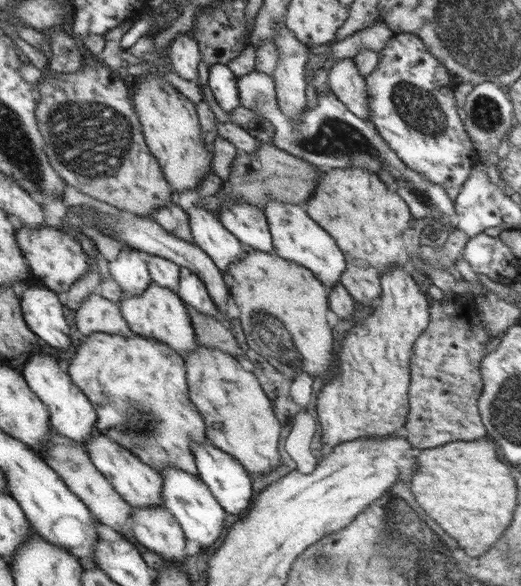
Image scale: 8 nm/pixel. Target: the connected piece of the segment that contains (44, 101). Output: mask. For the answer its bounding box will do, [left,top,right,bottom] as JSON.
[36,60,171,218]

